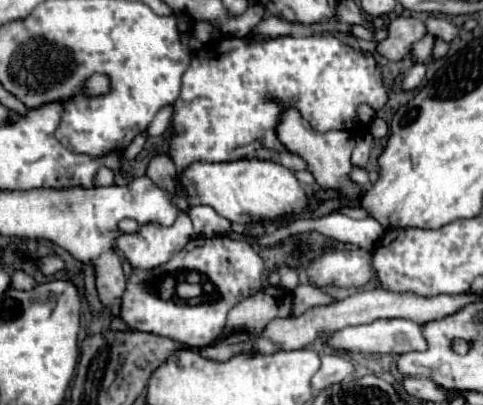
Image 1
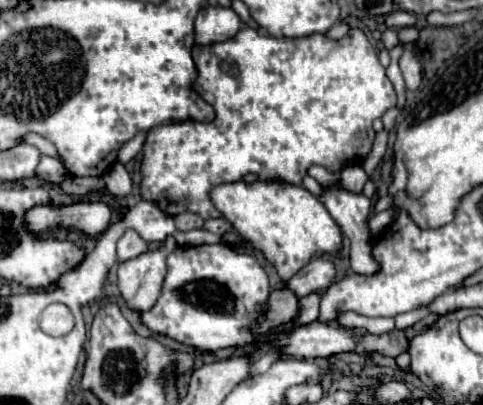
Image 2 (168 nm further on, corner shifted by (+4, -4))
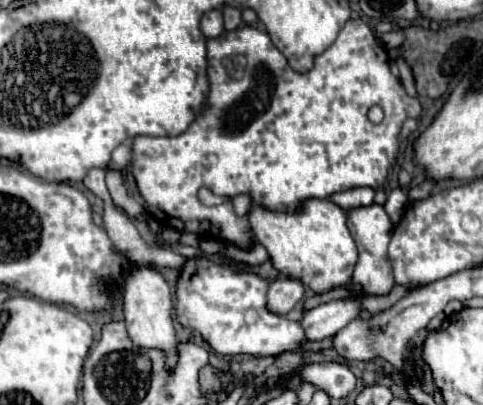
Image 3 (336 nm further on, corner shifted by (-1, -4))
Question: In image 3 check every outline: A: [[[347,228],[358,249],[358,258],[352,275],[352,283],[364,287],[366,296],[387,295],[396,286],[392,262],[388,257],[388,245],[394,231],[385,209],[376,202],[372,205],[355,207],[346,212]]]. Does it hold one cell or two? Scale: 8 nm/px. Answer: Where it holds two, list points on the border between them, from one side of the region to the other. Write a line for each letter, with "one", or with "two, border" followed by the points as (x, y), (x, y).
A: one

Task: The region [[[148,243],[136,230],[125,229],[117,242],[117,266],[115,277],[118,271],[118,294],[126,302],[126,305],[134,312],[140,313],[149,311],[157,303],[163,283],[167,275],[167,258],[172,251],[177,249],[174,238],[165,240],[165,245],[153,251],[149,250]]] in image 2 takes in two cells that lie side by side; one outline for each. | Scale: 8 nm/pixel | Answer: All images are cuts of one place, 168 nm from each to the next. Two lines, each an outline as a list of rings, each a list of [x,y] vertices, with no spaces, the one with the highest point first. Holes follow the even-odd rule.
[[[125,229],[117,242],[117,262],[129,261],[137,255],[149,251],[148,243],[136,230]]]
[[[169,237],[165,240],[165,245],[153,251],[149,250],[142,255],[137,255],[134,259],[118,263],[115,269],[115,277],[118,271],[118,294],[126,302],[126,305],[134,312],[140,313],[149,311],[157,303],[163,283],[167,275],[167,258],[172,251],[177,249],[174,238]]]

